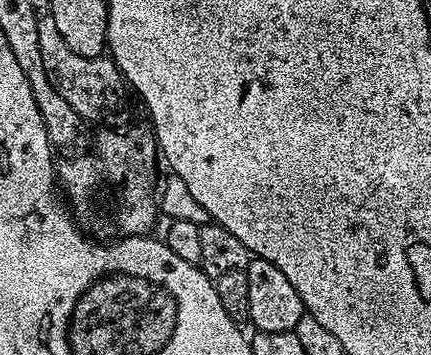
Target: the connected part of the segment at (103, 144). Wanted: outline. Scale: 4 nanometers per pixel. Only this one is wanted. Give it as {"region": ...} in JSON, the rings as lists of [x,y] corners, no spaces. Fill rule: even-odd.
{"region":[[[133,126],[130,130],[105,130],[93,142],[90,154],[77,152],[74,158],[65,158],[56,163],[57,181],[60,193],[67,203],[73,221],[90,239],[116,240],[136,238],[150,233],[153,221],[159,218],[159,178],[157,182],[157,162],[159,151],[152,129]]]}

